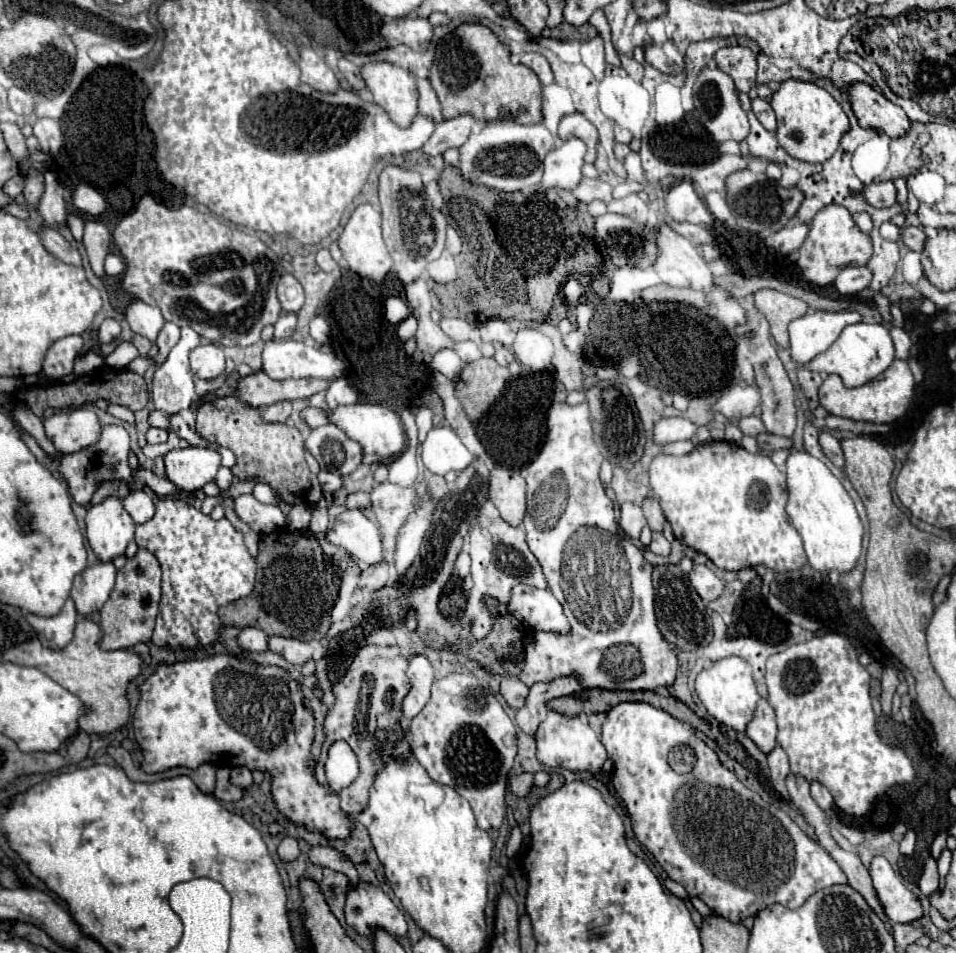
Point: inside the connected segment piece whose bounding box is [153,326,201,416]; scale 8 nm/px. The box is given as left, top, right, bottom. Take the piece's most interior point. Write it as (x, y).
(173, 390)

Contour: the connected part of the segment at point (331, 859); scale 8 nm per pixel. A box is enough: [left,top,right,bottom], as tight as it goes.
[309,846,359,884]

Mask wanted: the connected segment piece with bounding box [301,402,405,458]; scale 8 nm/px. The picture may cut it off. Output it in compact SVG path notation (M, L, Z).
M347 404L331 408L329 412L323 408L303 408L301 420L307 424L307 428L317 428L321 424L337 424L351 440L359 442L363 448L363 454L377 454L383 458L395 456L405 448L405 428L399 416L383 404Z

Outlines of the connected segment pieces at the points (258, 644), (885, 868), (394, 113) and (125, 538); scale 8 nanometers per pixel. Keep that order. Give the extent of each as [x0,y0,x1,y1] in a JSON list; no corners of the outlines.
[[237,628,267,652],[869,856,923,924],[361,62,419,128],[85,496,135,562]]

